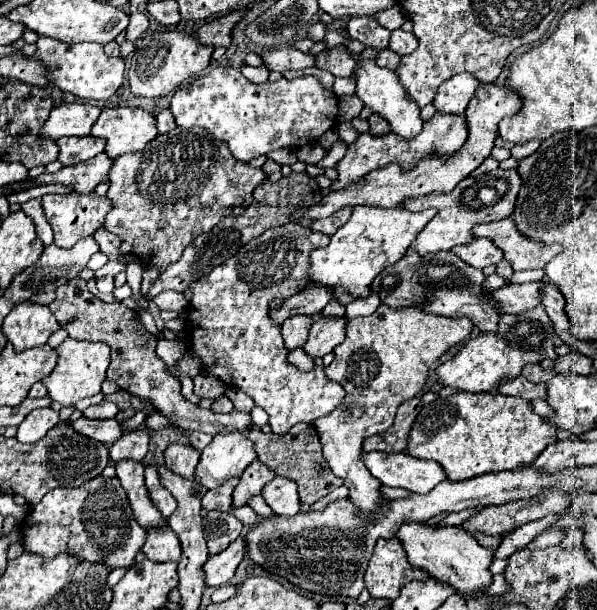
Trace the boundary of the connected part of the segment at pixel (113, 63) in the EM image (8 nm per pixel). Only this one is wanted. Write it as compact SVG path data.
M41 36L37 42L37 50L31 60L41 62L47 68L47 80L51 86L61 88L63 92L71 92L79 98L89 98L89 100L107 100L111 98L121 82L123 82L123 72L125 72L125 62L123 58L111 58L103 52L101 44L65 44L61 40L53 40L47 36Z

